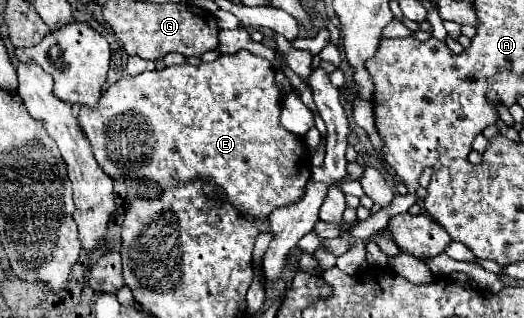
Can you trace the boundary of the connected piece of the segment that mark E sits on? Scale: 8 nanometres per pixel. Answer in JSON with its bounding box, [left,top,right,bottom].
[79,50,311,220]

